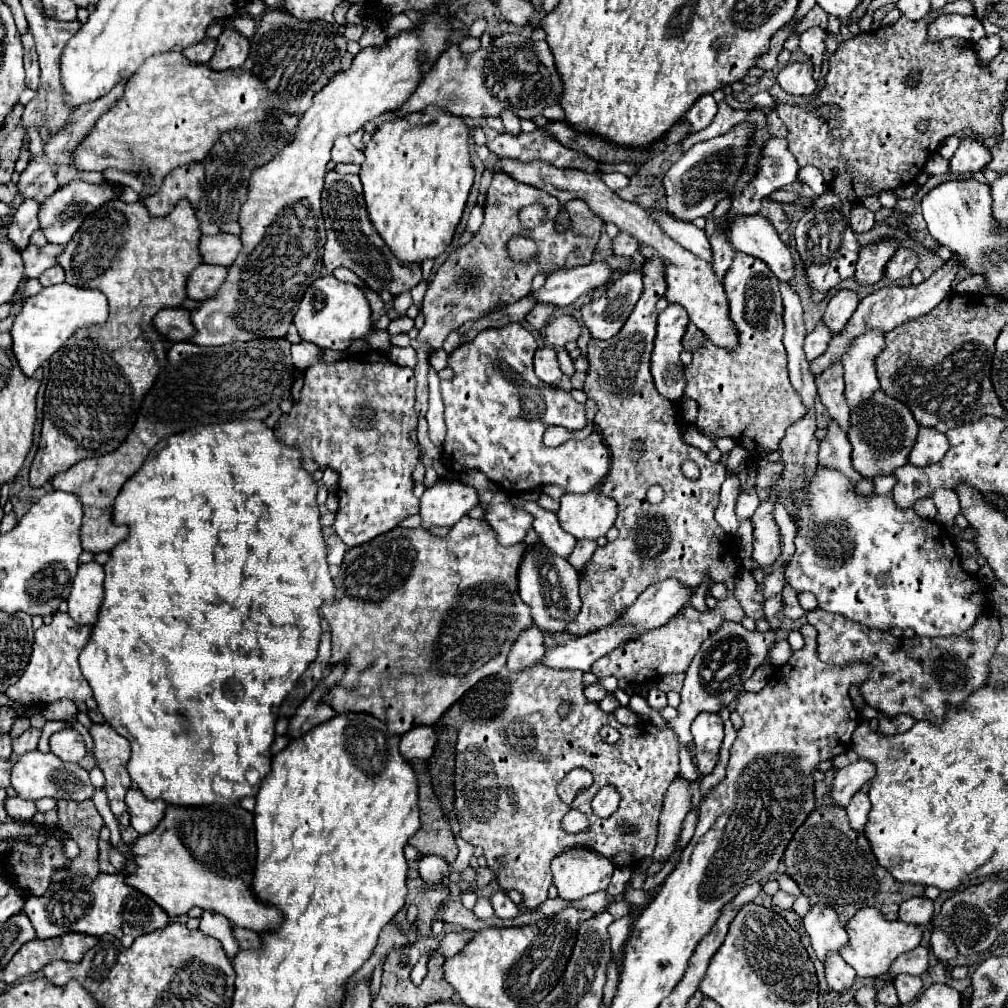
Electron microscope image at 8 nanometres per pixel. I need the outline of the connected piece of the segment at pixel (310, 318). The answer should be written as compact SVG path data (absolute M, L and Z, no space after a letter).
M334 276L318 278L308 286L292 322L298 328L302 340L312 342L320 348L340 350L340 352L344 352L356 338L372 330L370 306L364 294L354 284L340 282Z

